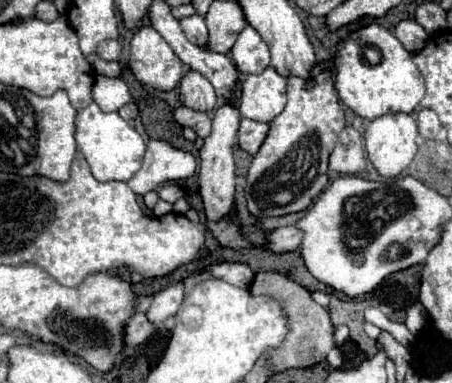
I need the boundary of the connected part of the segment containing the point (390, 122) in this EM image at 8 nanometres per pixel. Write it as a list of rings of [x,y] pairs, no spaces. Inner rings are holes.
[[[383,114],[375,118],[365,130],[365,148],[369,160],[377,168],[377,172],[385,178],[399,176],[415,158],[417,144],[415,144],[415,118],[411,114]]]

